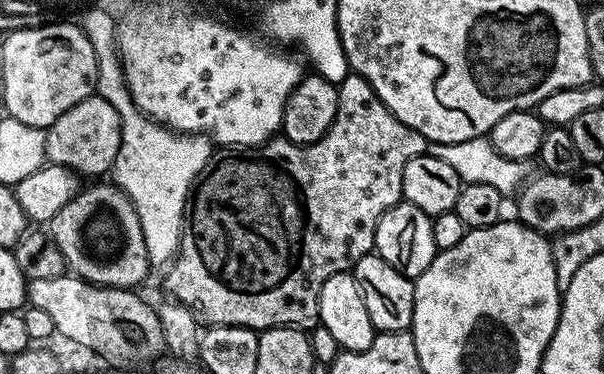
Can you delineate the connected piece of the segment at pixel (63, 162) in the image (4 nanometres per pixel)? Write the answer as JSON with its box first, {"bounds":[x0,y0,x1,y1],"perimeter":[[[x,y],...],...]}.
{"bounds":[44,95,120,179],"perimeter":[[[93,95],[70,107],[66,115],[58,115],[58,119],[48,126],[44,138],[46,158],[51,164],[72,169],[85,178],[96,179],[99,173],[107,174],[116,161],[120,146],[120,116],[109,101]]]}

